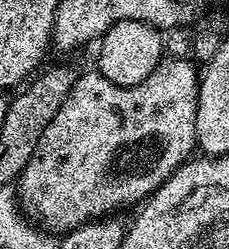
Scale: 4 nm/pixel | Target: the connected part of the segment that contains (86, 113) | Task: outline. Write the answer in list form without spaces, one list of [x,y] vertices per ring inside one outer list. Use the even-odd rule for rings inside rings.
[[[161,58],[160,64],[142,81],[133,87],[123,87],[114,85],[114,81],[106,81],[106,77],[89,69],[88,72],[77,74],[76,84],[70,89],[66,101],[62,101],[62,109],[58,109],[54,121],[46,125],[46,133],[42,133],[42,141],[38,141],[38,149],[34,149],[34,157],[26,161],[26,169],[22,169],[18,180],[18,203],[22,208],[25,216],[33,224],[39,225],[43,230],[49,233],[67,233],[75,230],[84,223],[90,223],[94,219],[103,219],[116,213],[119,207],[128,207],[131,203],[139,204],[148,198],[152,192],[156,191],[163,185],[175,171],[188,162],[196,147],[196,108],[200,97],[200,76],[201,72],[196,71],[197,64],[191,58],[188,59],[168,59]]]

